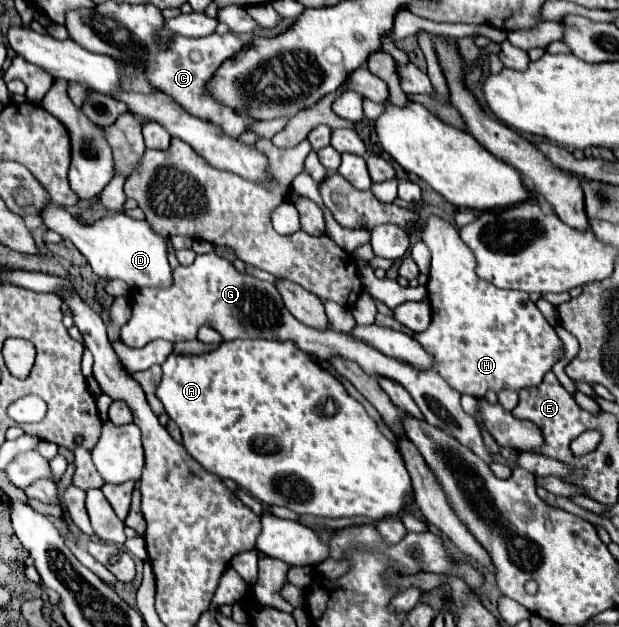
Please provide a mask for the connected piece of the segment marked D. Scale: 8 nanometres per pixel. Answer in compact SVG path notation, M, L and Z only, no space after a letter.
M49 202L43 206L41 214L47 230L57 232L65 240L73 242L77 250L87 258L93 272L101 278L119 278L129 286L159 286L167 288L171 284L171 266L167 262L165 238L155 234L145 220L133 220L127 214L115 214L95 224L85 224L73 218L65 208Z

